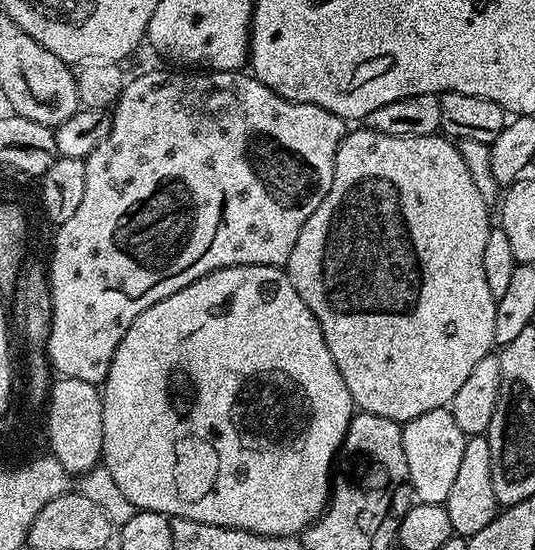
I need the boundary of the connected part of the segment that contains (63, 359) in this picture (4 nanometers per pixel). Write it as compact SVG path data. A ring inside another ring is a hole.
M211 70L172 71L176 72L144 72L141 76L134 77L133 80L131 77L125 83L119 100L110 112L112 118L110 134L106 134L103 142L84 160L84 165L86 166L86 190L82 193L82 203L78 205L78 210L74 210L72 217L66 218L66 222L55 229L56 237L52 240L52 261L49 259L46 264L48 281L50 282L50 298L52 299L52 325L50 326L50 338L48 339L48 347L46 349L46 360L51 367L53 364L57 368L57 373L60 376L78 378L81 382L90 382L97 386L103 385L106 374L110 370L110 362L118 350L118 342L122 342L126 330L130 330L130 326L136 321L138 314L142 314L142 310L150 310L150 306L154 306L154 302L162 302L162 298L170 298L170 294L178 294L178 290L190 286L190 282L194 282L214 270L229 268L235 264L261 264L262 266L274 266L275 268L287 265L290 258L290 250L294 250L294 242L298 242L298 234L302 234L302 226L306 226L306 218L310 218L310 214L314 214L314 210L318 210L318 206L322 206L322 198L326 198L326 194L330 190L330 182L334 182L334 162L338 154L338 146L346 135L346 122L341 116L330 114L330 110L326 110L322 106L299 104L293 100L282 98L278 94L274 94L274 90L270 90L263 82L244 70L239 72L213 72Z

